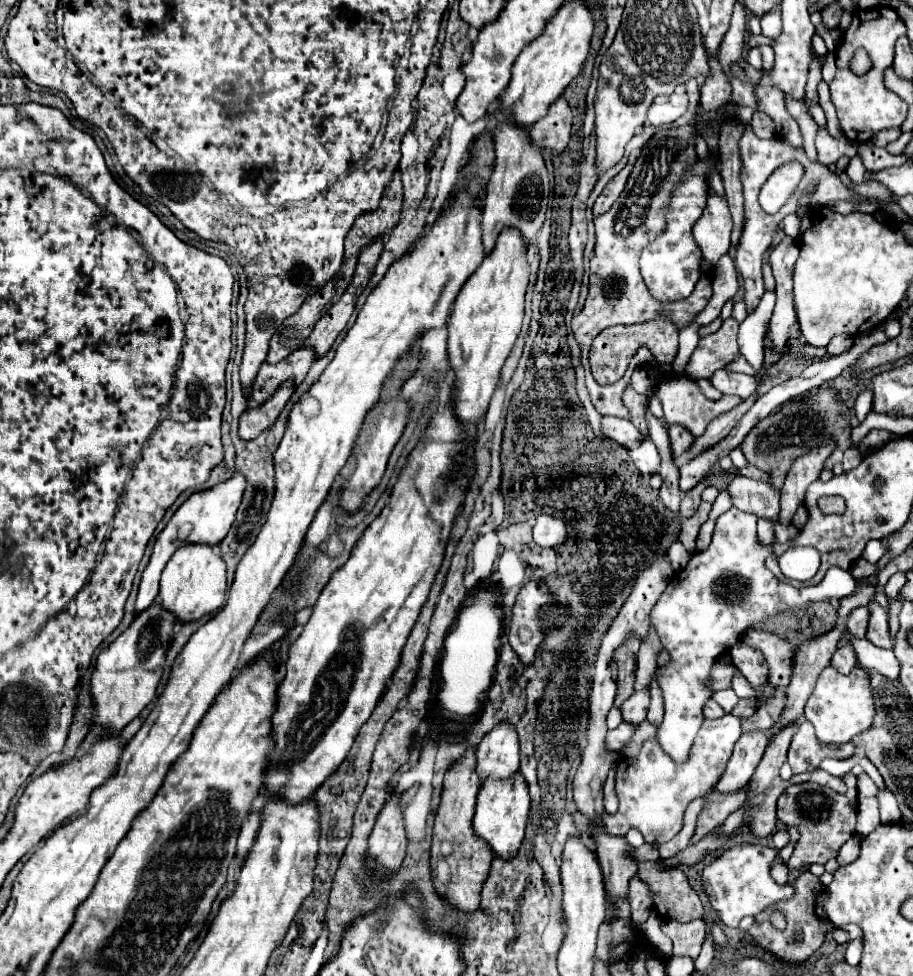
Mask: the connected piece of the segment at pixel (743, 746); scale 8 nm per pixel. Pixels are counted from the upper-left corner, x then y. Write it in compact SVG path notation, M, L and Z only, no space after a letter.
M744 732L734 746L734 754L728 760L724 776L720 778L716 790L718 792L732 792L742 788L754 774L764 748L768 744L768 732Z

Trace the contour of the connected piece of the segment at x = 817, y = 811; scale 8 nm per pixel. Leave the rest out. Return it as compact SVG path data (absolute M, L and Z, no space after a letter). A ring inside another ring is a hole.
M846 774L844 776L848 784L848 794L832 792L830 788L818 788L814 784L800 784L790 786L778 800L778 820L786 826L794 826L800 832L800 840L794 848L794 854L786 862L788 870L800 870L810 864L824 864L826 860L834 858L840 846L854 836L856 826L856 776ZM806 790L818 790L818 792L806 792Z

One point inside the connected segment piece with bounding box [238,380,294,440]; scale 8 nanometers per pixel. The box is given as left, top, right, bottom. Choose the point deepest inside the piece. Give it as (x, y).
(256, 418)

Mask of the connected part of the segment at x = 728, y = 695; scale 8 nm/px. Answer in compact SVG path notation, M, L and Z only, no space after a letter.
M728 688L728 690L720 690L720 692L714 692L714 700L724 708L724 712L728 714L734 706L736 706L736 702L738 702L738 696L736 696L736 692L732 690L732 688Z

